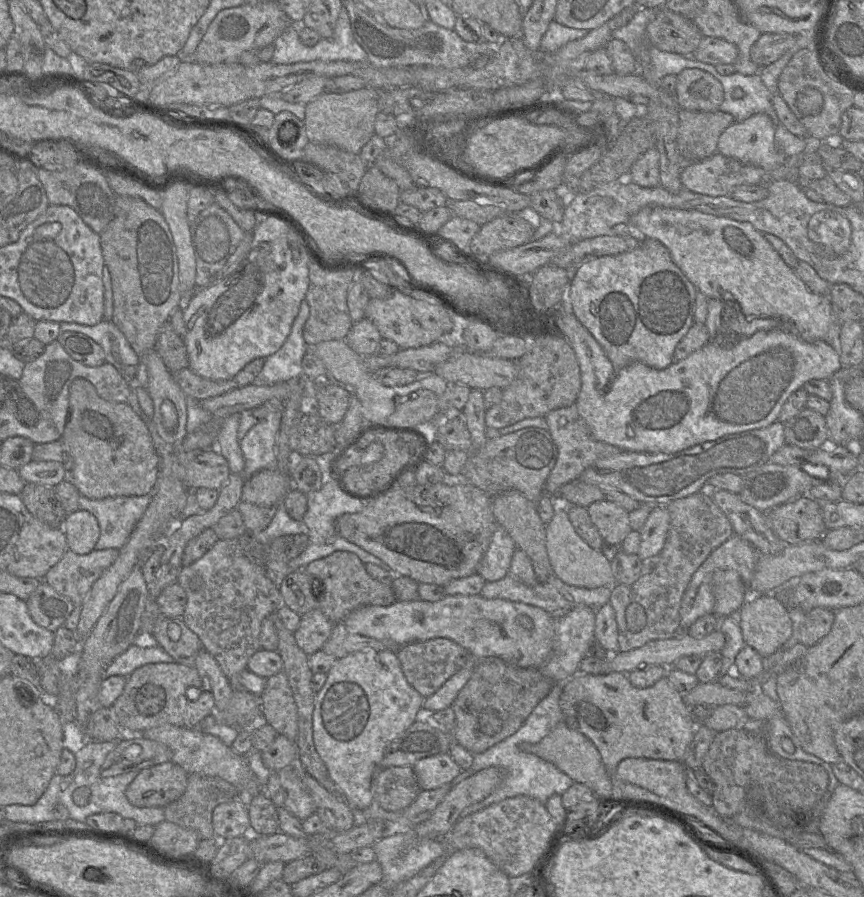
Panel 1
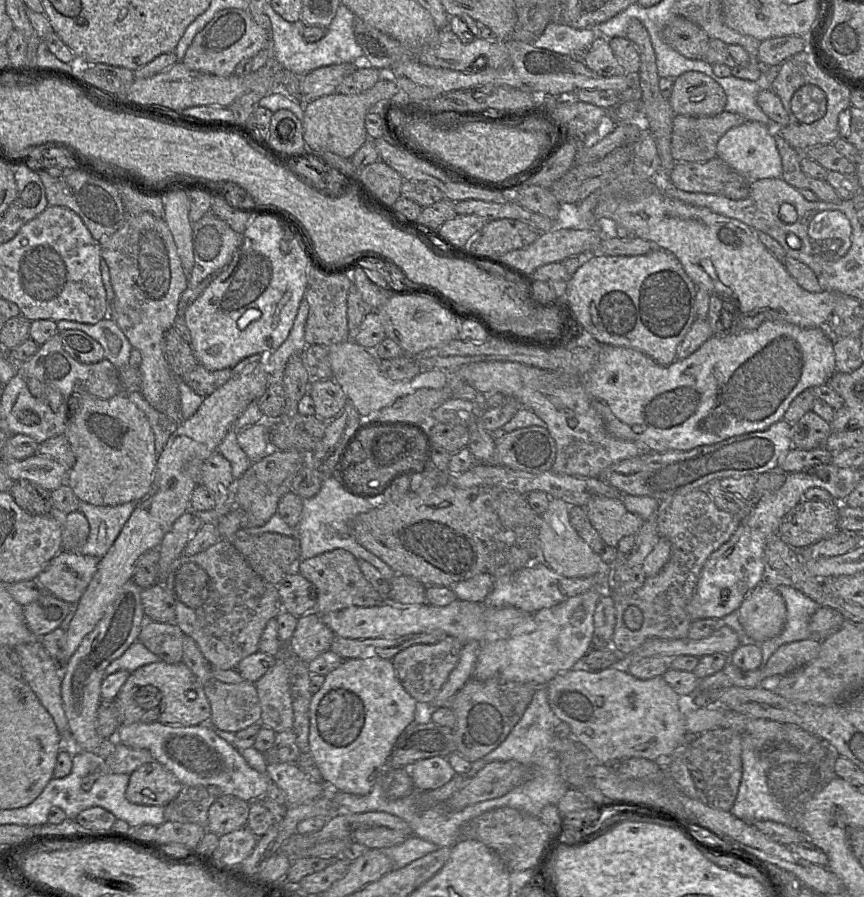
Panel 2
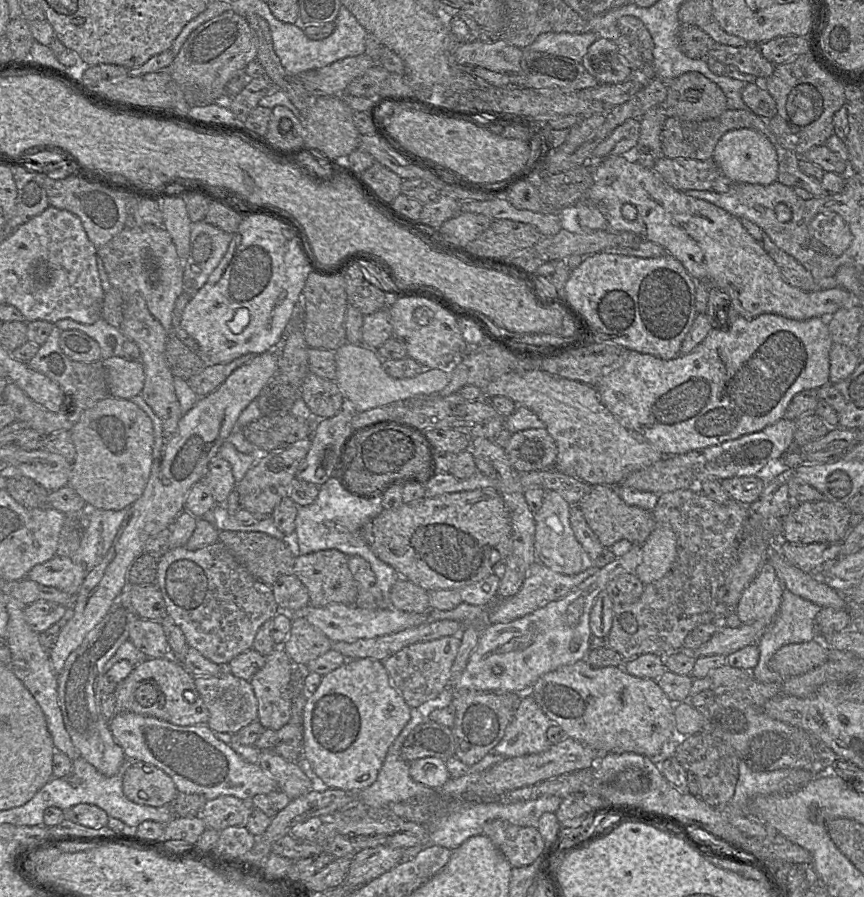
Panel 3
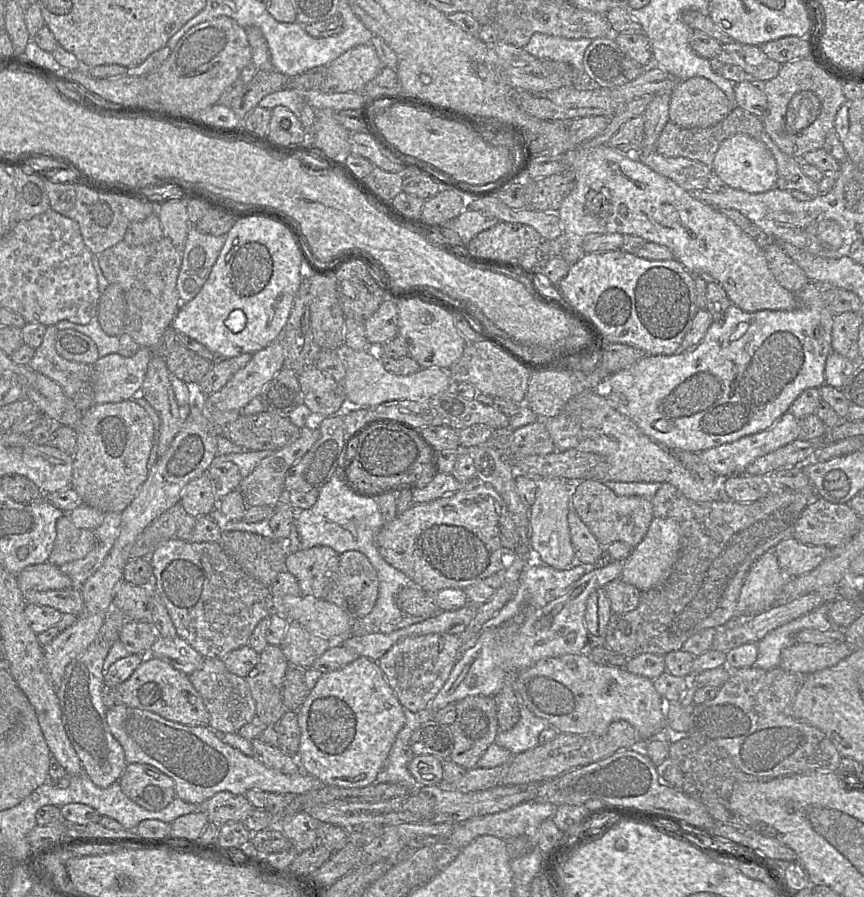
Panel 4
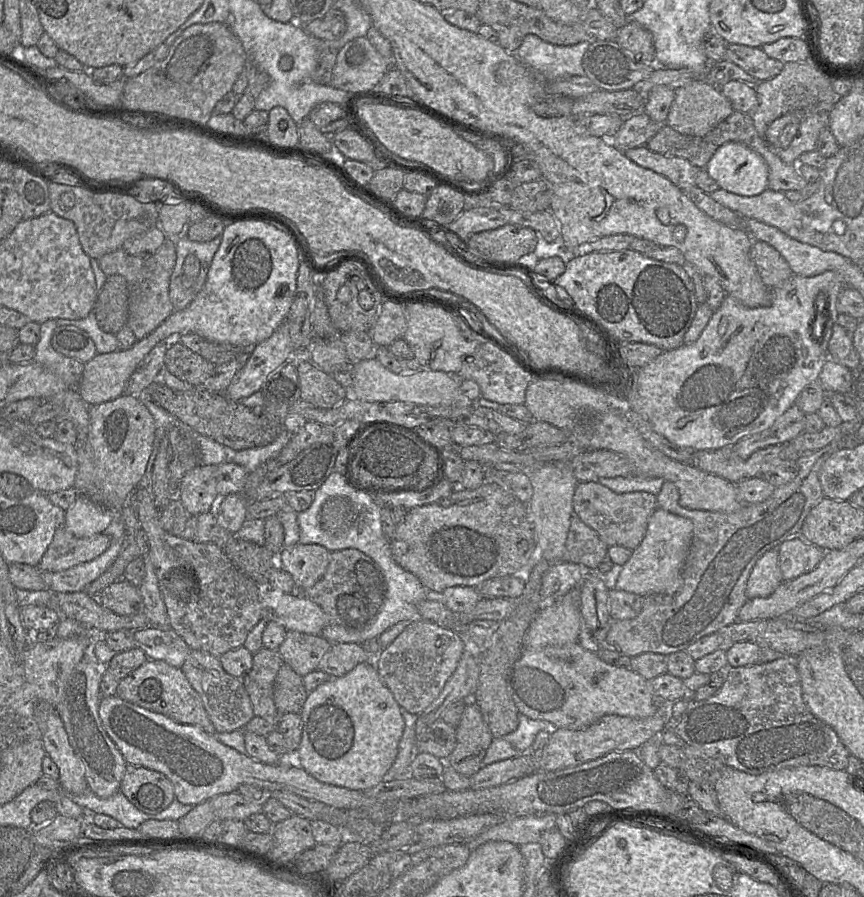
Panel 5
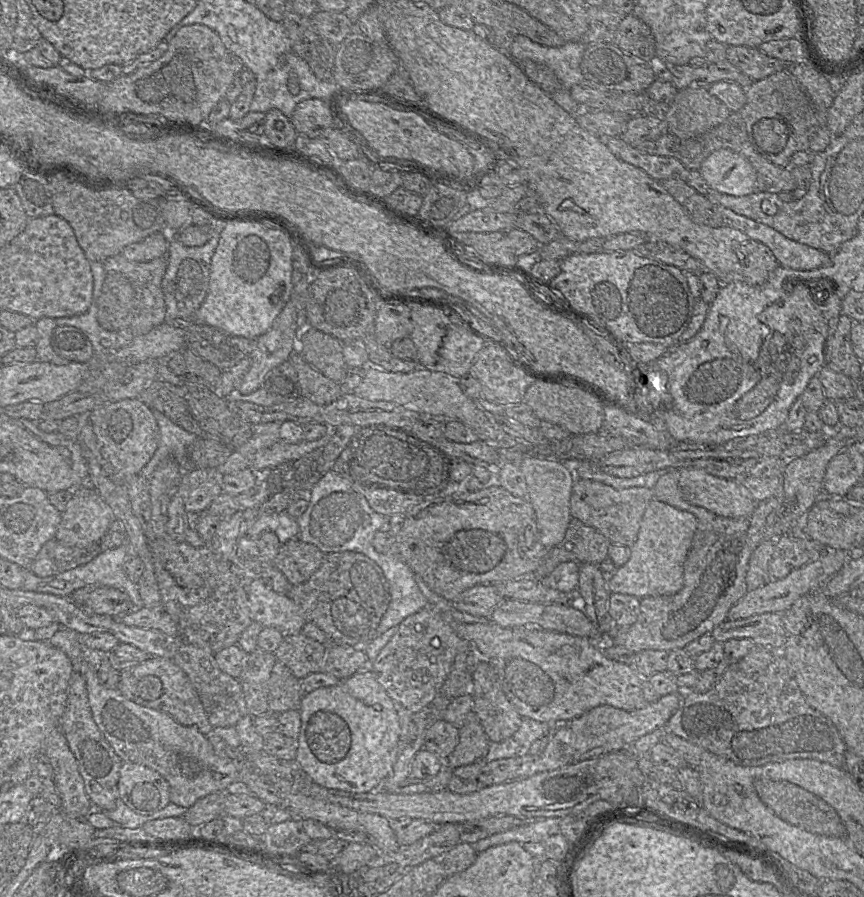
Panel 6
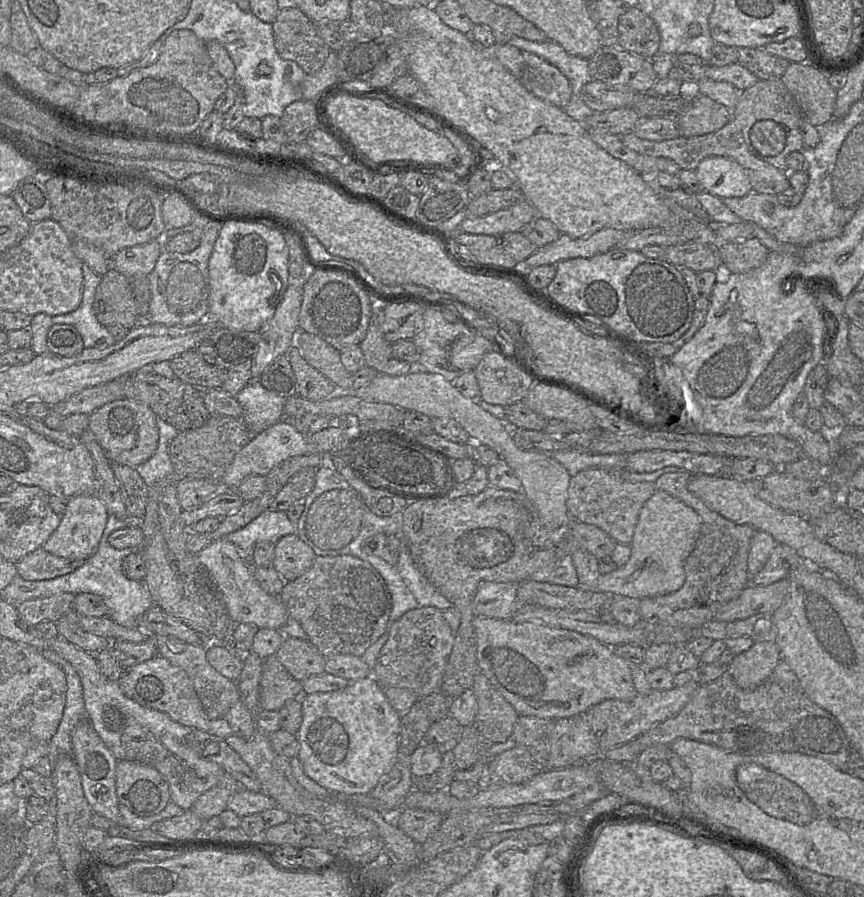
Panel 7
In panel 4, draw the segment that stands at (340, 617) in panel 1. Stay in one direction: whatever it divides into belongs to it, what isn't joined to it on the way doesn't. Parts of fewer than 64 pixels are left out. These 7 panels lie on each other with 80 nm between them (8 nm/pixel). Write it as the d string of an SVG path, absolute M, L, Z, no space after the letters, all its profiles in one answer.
M328 546L299 549L287 555L285 570L297 579L302 595L326 600L337 585L339 554Z

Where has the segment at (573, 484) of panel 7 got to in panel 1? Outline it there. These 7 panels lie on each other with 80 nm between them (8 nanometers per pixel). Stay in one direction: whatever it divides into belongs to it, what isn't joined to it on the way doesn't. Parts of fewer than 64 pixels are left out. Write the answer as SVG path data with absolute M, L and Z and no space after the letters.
M597 501L587 507L588 514L606 544L620 546L632 528L629 512L617 503Z

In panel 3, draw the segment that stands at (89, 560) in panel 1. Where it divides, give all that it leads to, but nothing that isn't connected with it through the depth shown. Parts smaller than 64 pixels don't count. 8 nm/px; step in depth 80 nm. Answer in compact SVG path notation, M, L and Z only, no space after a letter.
M55 555L50 560L35 565L26 578L76 596L87 572L83 565L74 563L71 557Z

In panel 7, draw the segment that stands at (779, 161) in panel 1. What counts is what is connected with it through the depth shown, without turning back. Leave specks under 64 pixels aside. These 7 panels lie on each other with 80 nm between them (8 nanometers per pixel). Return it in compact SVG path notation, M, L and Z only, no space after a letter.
M708 157L699 163L695 173L703 190L720 199L743 197L752 191L746 170L728 157Z

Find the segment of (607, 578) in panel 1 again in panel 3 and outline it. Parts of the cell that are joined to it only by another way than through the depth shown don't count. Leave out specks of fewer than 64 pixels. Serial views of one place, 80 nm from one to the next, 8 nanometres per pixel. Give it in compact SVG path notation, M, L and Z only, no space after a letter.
M545 490L541 508L534 514L534 547L536 561L541 562L554 572L574 575L593 565L593 561L576 539L570 524L571 505L556 491Z

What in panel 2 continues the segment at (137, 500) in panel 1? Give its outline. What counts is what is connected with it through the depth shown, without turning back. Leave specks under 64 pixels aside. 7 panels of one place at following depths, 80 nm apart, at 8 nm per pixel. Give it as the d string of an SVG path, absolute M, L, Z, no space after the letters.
M80 501L79 510L87 518L90 531L78 553L102 559L114 544L137 503L132 501L117 506L95 506Z

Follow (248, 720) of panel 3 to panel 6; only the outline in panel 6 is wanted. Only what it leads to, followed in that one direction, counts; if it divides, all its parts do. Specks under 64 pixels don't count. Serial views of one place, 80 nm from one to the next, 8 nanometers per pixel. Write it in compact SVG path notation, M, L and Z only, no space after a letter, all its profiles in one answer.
M183 641L172 660L188 676L211 726L234 727L243 716L248 714L241 683L239 679L220 670L214 654L209 650Z

